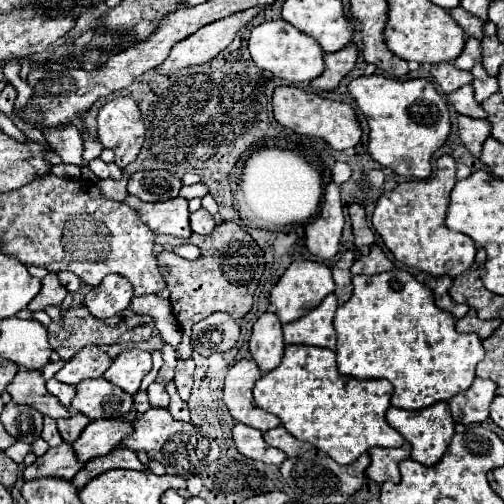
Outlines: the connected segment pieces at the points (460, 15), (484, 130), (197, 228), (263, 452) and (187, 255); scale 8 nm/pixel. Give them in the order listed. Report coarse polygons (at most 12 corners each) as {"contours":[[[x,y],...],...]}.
{"contours":[[[461,6],[449,10],[467,36],[483,38],[483,20]],[[459,116],[459,136],[475,158],[491,134],[489,120]],[[207,210],[191,214],[191,230],[207,236],[217,222]],[[235,424],[237,450],[265,464],[281,464],[287,456],[263,440],[263,432]],[[184,244],[174,248],[175,254],[188,260],[200,255],[198,247]]]}

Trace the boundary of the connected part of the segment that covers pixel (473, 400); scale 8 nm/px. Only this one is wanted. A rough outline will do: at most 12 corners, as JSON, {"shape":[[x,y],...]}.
{"shape":[[475,378],[449,400],[459,424],[483,422],[495,398],[491,380]]}

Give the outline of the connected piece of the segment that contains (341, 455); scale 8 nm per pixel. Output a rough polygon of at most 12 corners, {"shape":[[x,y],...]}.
{"shape":[[287,346],[257,406],[337,464],[399,448],[389,380]]}

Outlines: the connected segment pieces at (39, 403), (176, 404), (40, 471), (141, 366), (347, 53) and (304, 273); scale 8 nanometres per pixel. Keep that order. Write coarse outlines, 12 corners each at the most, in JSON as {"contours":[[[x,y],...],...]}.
{"contours":[[[21,368],[7,386],[15,402],[55,420],[71,416],[47,392],[41,370]],[[175,382],[165,386],[171,404],[169,412],[175,420],[189,422],[189,408],[175,392]],[[71,444],[49,448],[23,472],[23,478],[43,476],[73,480],[85,464]],[[125,350],[103,378],[137,394],[151,370],[151,354]],[[351,44],[325,54],[325,72],[311,86],[335,90],[355,68],[359,50]],[[299,258],[271,290],[281,322],[333,290],[329,266]]]}

